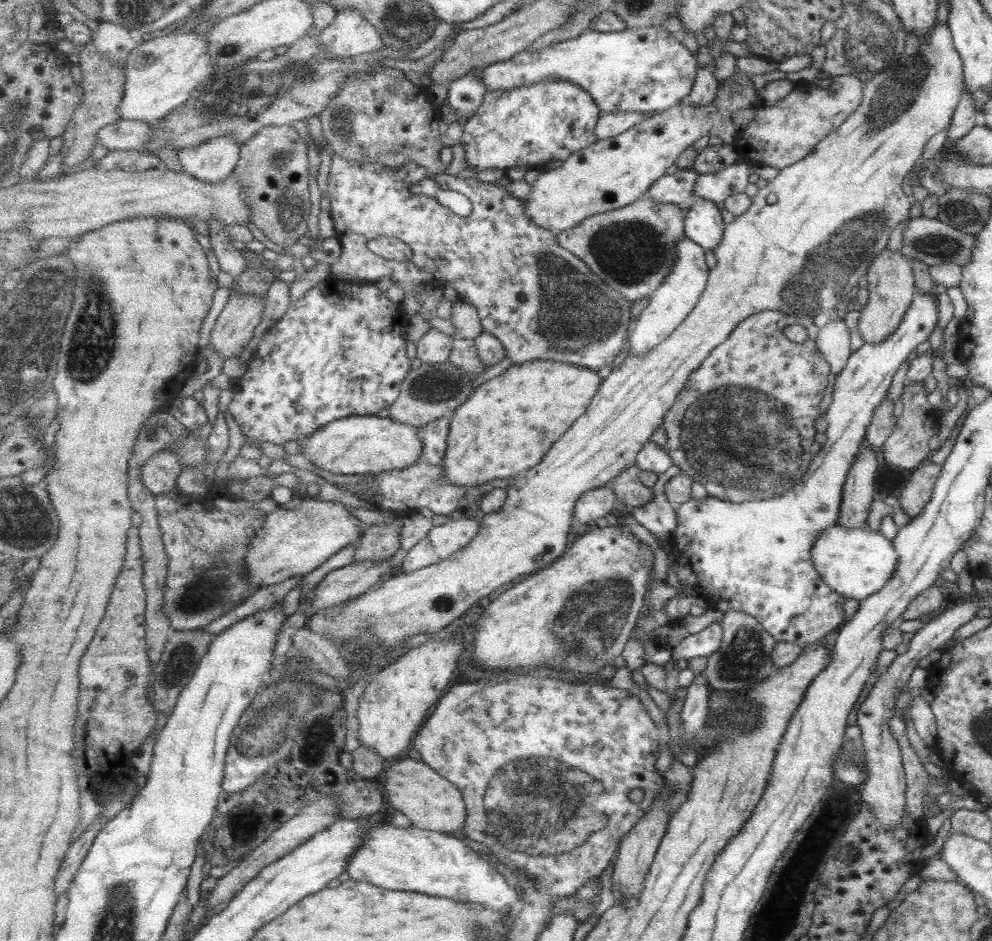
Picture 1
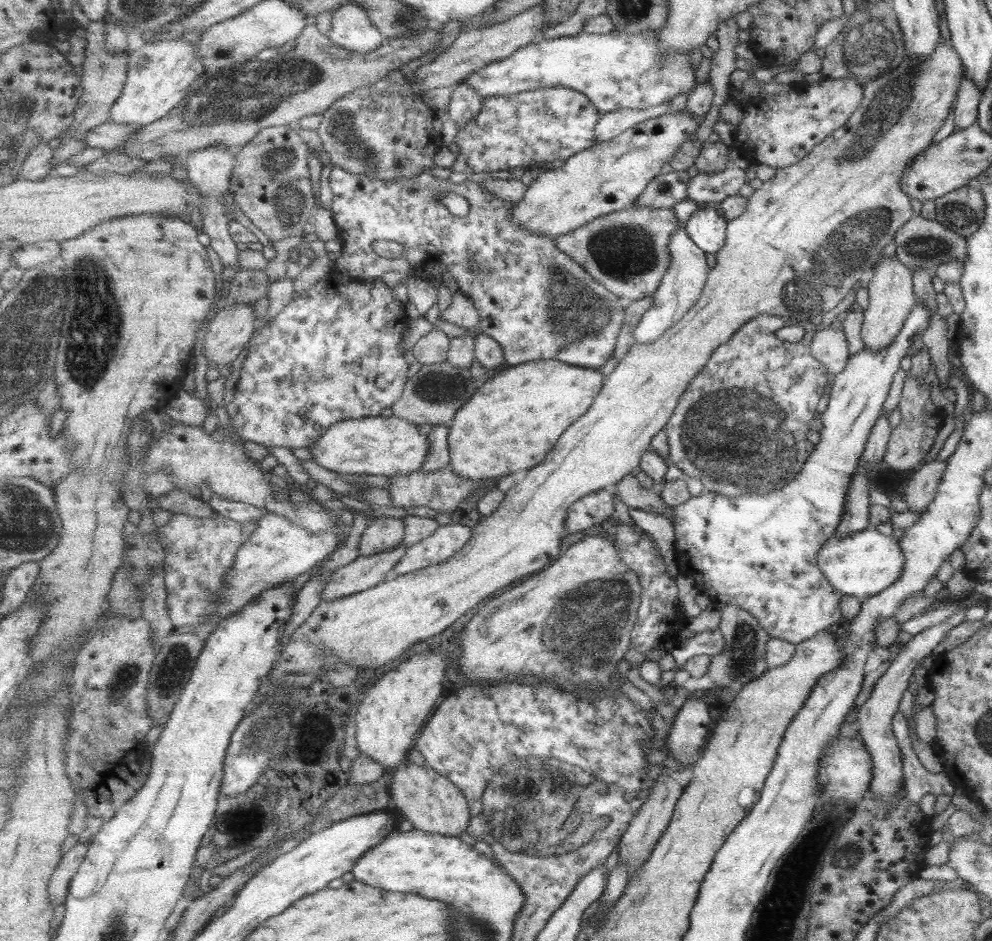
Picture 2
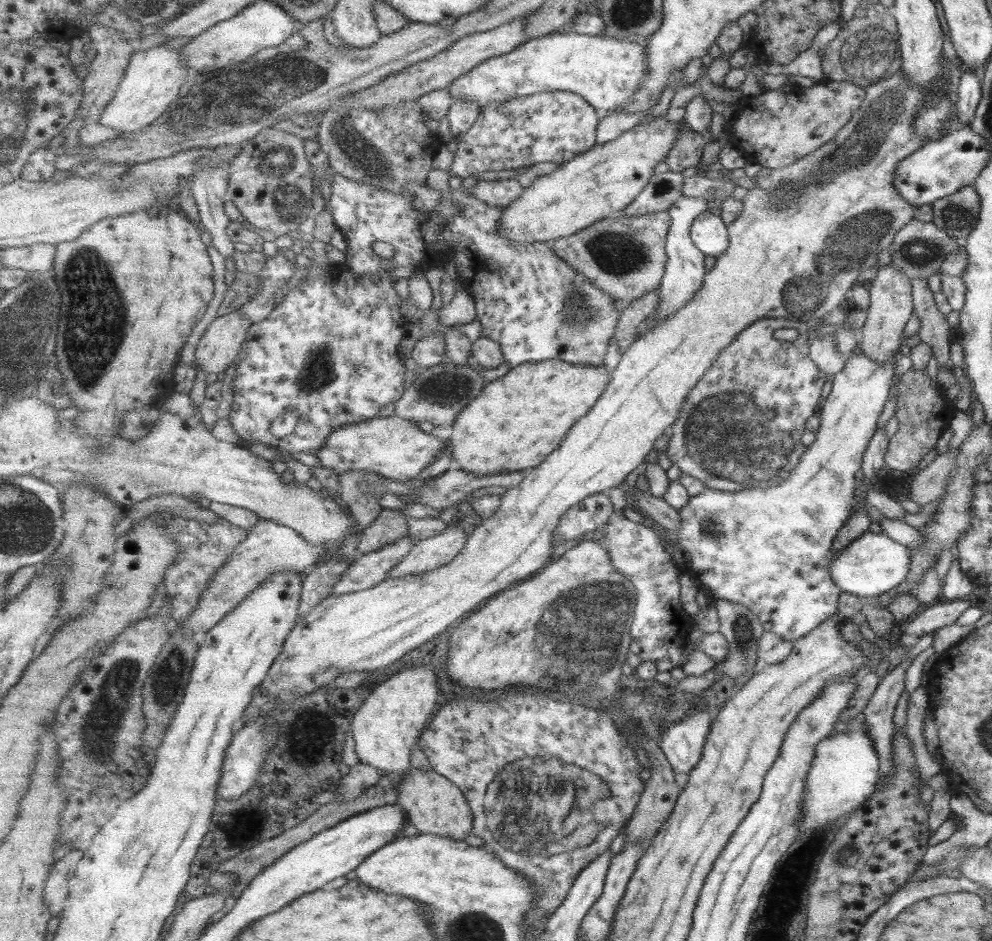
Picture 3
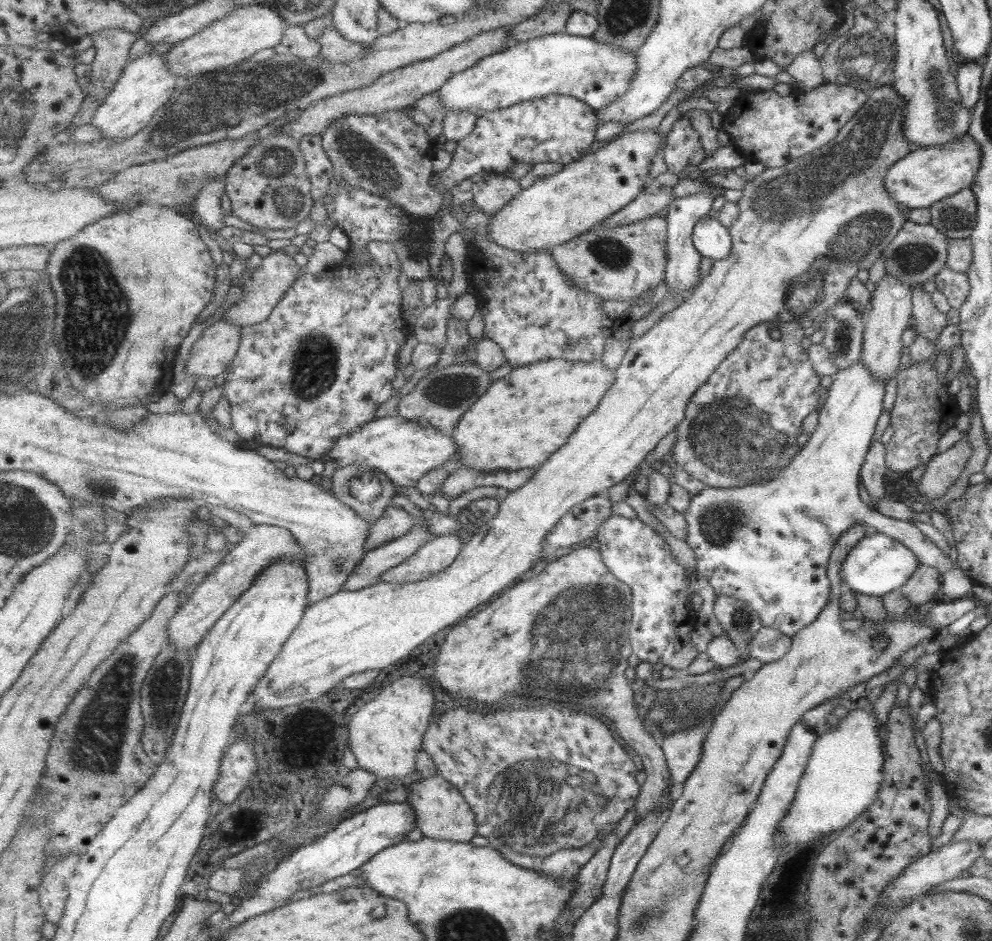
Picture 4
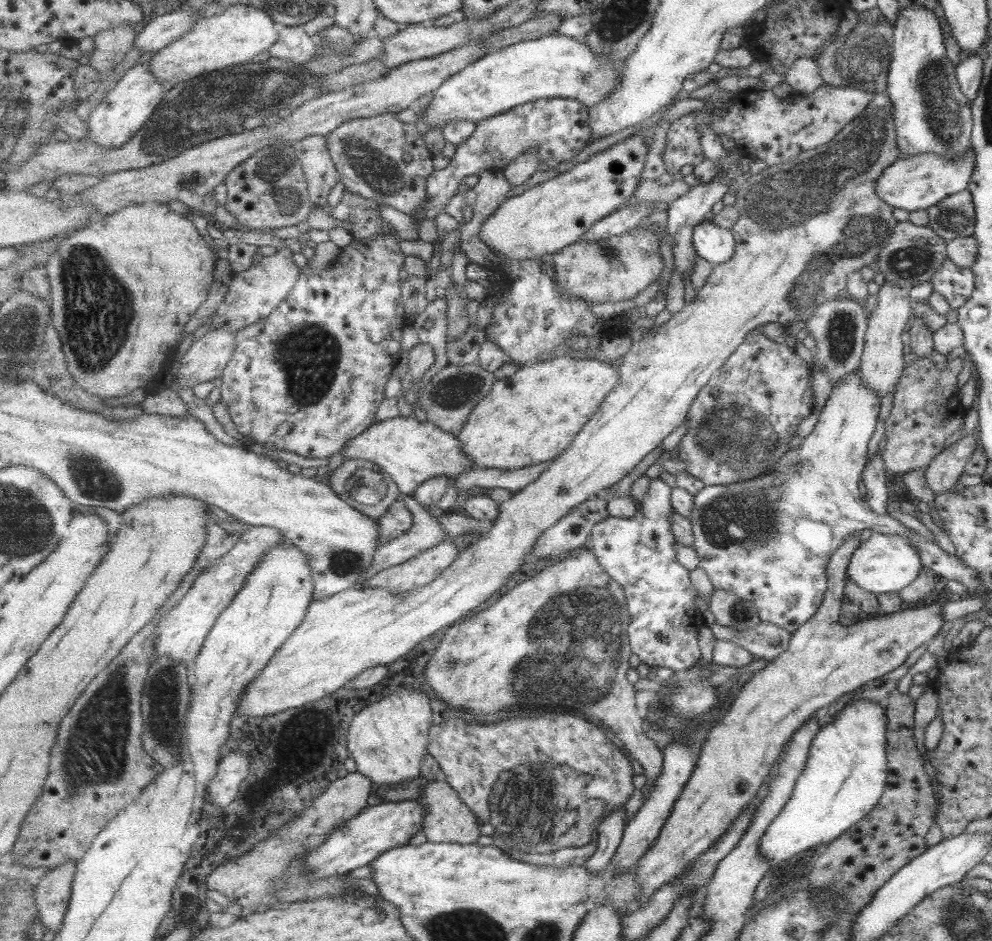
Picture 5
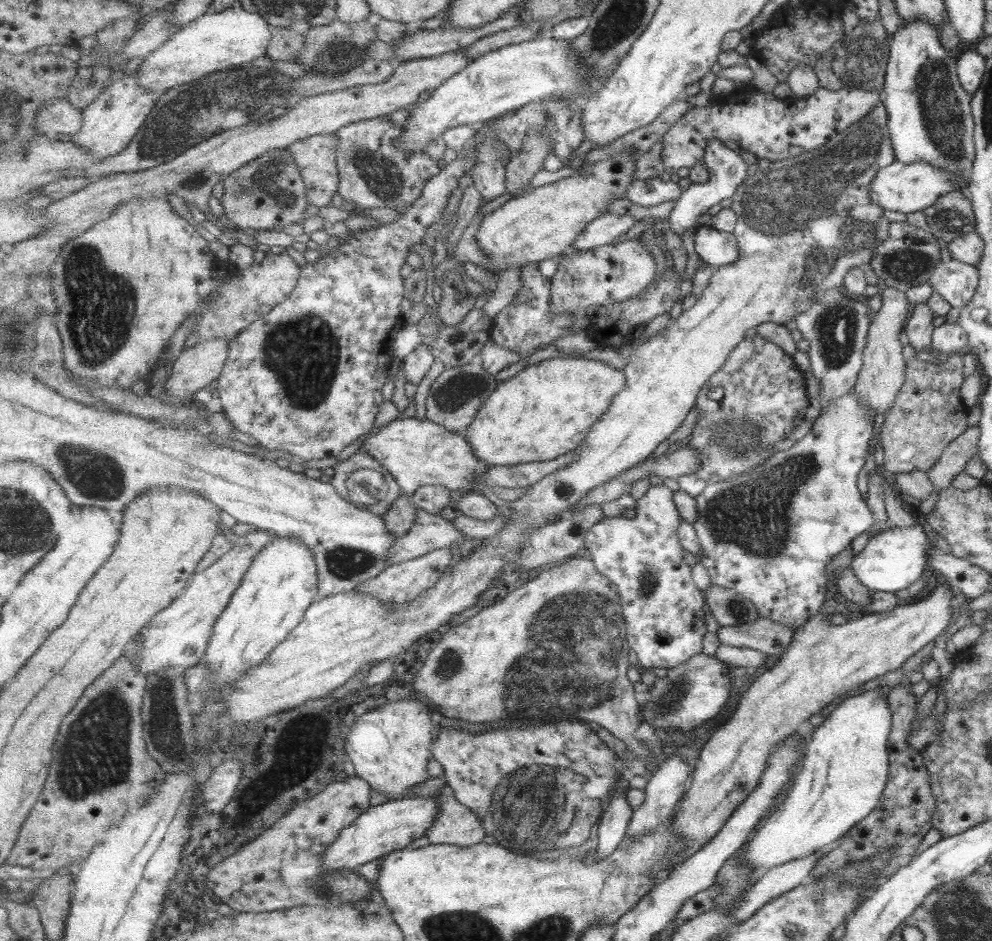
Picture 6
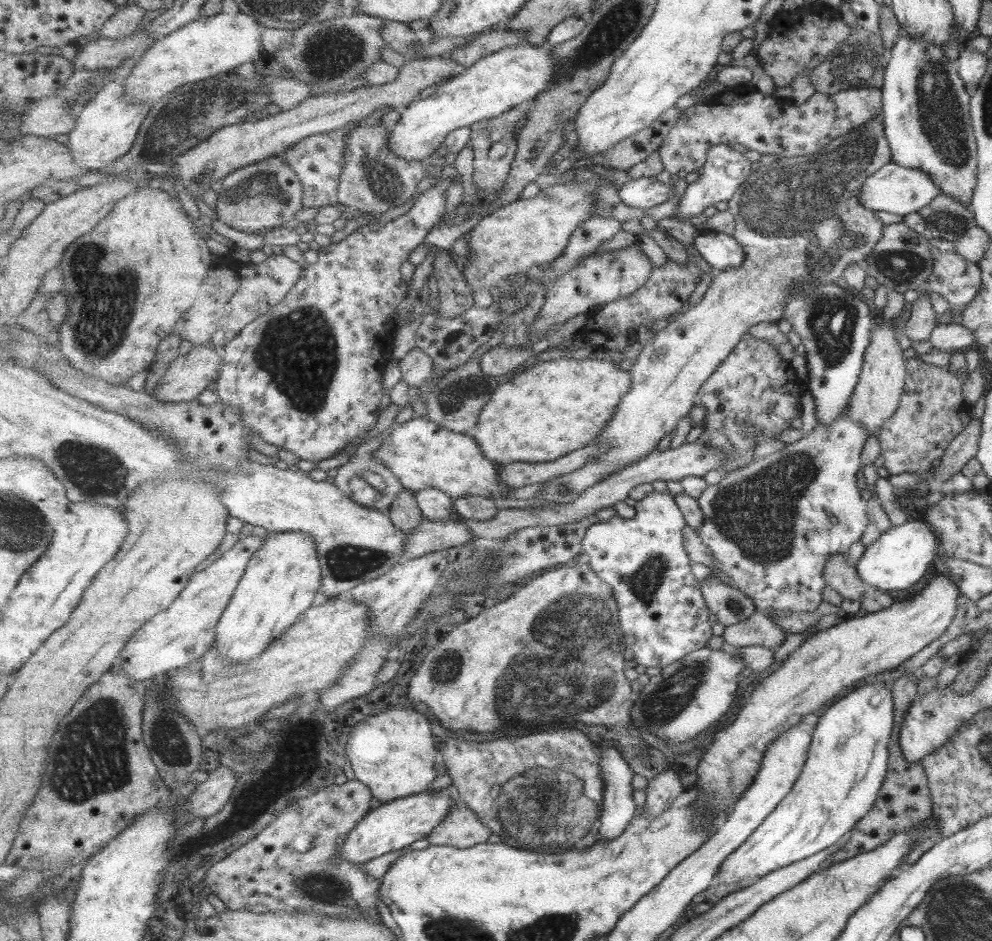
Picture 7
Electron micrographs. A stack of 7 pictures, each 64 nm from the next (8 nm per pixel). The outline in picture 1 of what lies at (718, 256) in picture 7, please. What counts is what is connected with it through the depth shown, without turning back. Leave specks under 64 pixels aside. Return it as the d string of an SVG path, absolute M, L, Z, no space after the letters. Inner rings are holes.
M696 195L688 211L686 234L702 248L714 250L722 242L722 216L713 200Z

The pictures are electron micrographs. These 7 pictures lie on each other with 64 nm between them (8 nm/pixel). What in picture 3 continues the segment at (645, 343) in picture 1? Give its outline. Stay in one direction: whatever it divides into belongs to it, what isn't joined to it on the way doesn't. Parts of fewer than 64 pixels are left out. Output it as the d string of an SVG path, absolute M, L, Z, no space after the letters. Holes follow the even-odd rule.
M694 197L682 198L670 208L670 213L673 216L673 227L670 228L669 243L667 244L670 260L667 264L667 273L662 288L660 288L662 301L660 301L660 307L648 317L648 331L642 337L654 333L660 326L669 322L674 316L674 312L680 312L680 309L684 308L694 298L694 294L702 288L706 274L705 254L694 245L692 227L694 219L706 210L708 210L708 202L702 198Z

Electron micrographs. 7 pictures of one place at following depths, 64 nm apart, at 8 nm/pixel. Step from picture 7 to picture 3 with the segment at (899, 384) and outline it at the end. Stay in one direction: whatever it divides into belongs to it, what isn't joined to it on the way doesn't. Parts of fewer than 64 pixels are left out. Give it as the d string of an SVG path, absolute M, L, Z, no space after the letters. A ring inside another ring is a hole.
M890 263L880 267L878 275L871 284L870 306L865 311L867 317L859 336L859 346L864 356L881 364L881 362L887 362L899 349L902 332L913 313L911 280L904 271Z

